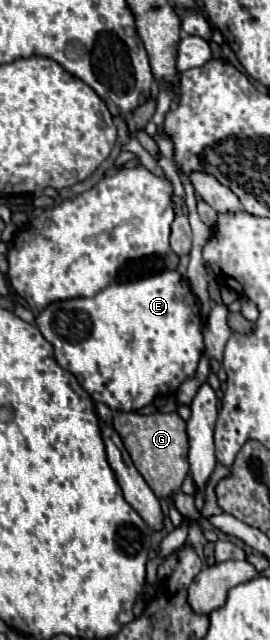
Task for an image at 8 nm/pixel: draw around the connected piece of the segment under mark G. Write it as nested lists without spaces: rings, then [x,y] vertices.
[[[116,412],[114,430],[120,434],[126,450],[132,456],[136,470],[142,474],[146,484],[158,498],[168,498],[170,494],[178,492],[182,480],[186,478],[190,464],[188,464],[188,434],[186,422],[176,414],[136,414],[136,412]]]

